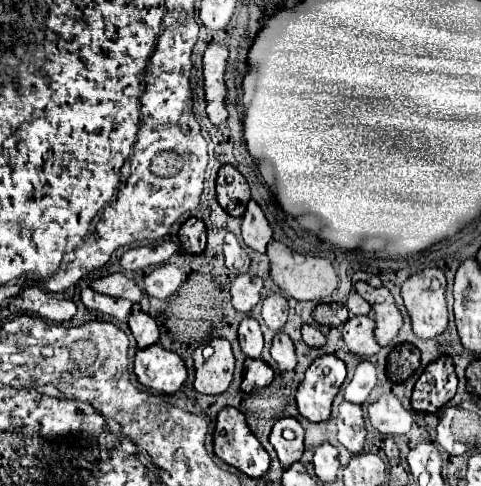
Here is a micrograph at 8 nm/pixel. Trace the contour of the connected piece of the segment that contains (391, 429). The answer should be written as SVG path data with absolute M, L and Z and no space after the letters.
M384 393L384 396L368 406L368 416L372 426L386 434L386 436L398 436L406 434L412 428L412 416L396 396Z

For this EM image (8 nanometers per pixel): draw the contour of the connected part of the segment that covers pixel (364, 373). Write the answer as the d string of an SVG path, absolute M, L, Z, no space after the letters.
M364 360L364 362L358 364L350 384L344 388L344 400L352 402L352 404L364 404L370 390L374 388L374 384L376 384L374 366Z

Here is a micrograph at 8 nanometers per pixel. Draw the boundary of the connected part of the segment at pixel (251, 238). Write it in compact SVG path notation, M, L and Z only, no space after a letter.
M254 200L246 204L246 212L242 216L242 238L246 246L256 252L266 252L266 246L272 240L272 228Z

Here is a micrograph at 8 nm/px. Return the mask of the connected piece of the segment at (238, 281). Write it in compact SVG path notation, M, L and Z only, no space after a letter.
M240 274L232 280L232 306L238 312L250 312L260 302L260 290L262 290L262 278L252 274Z

